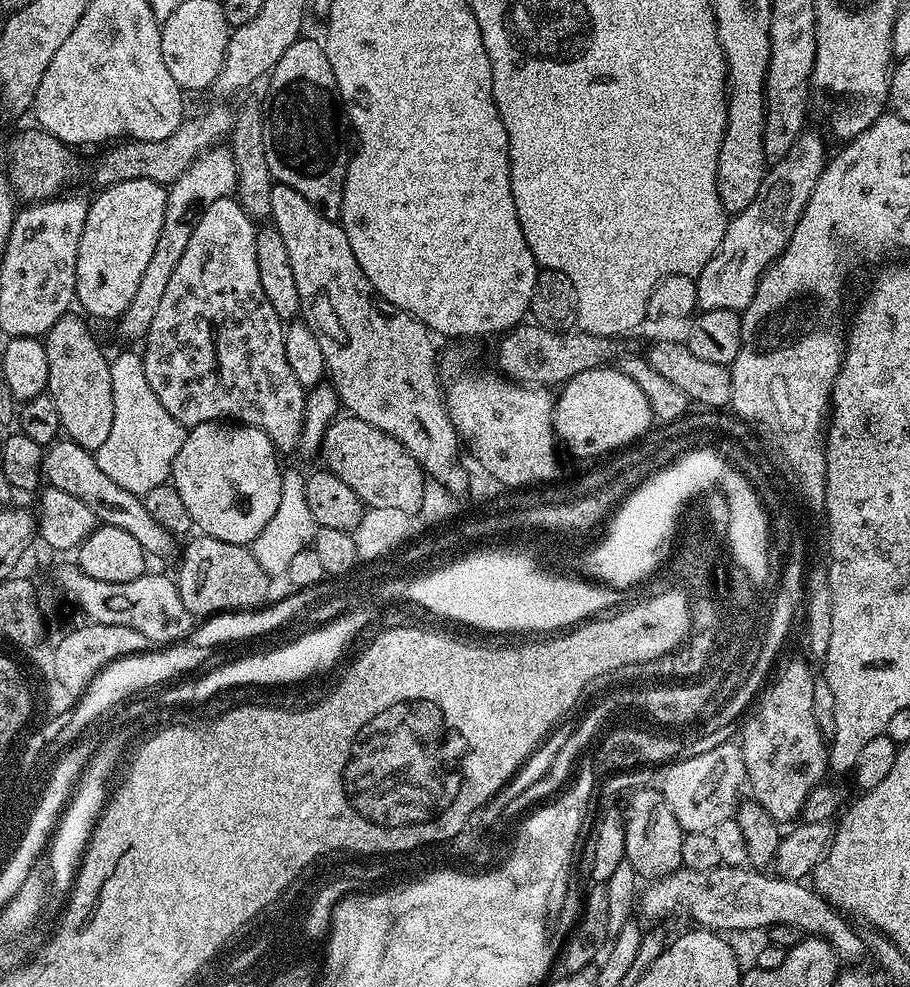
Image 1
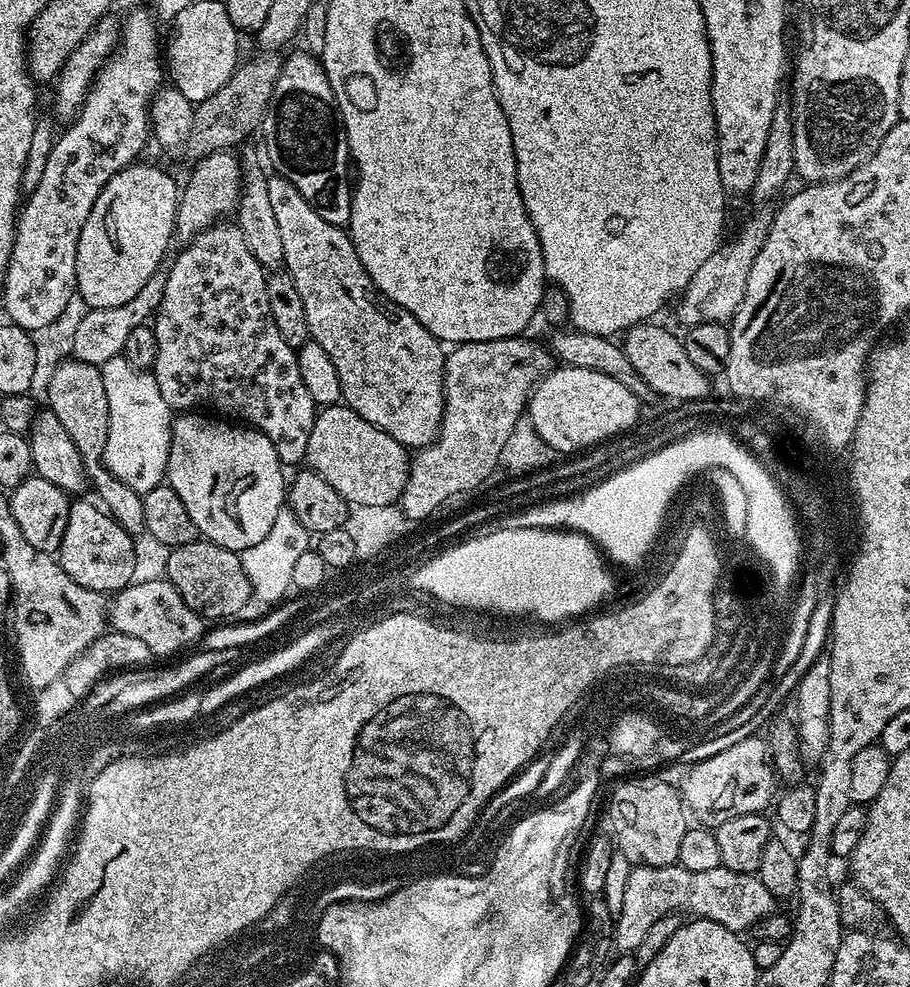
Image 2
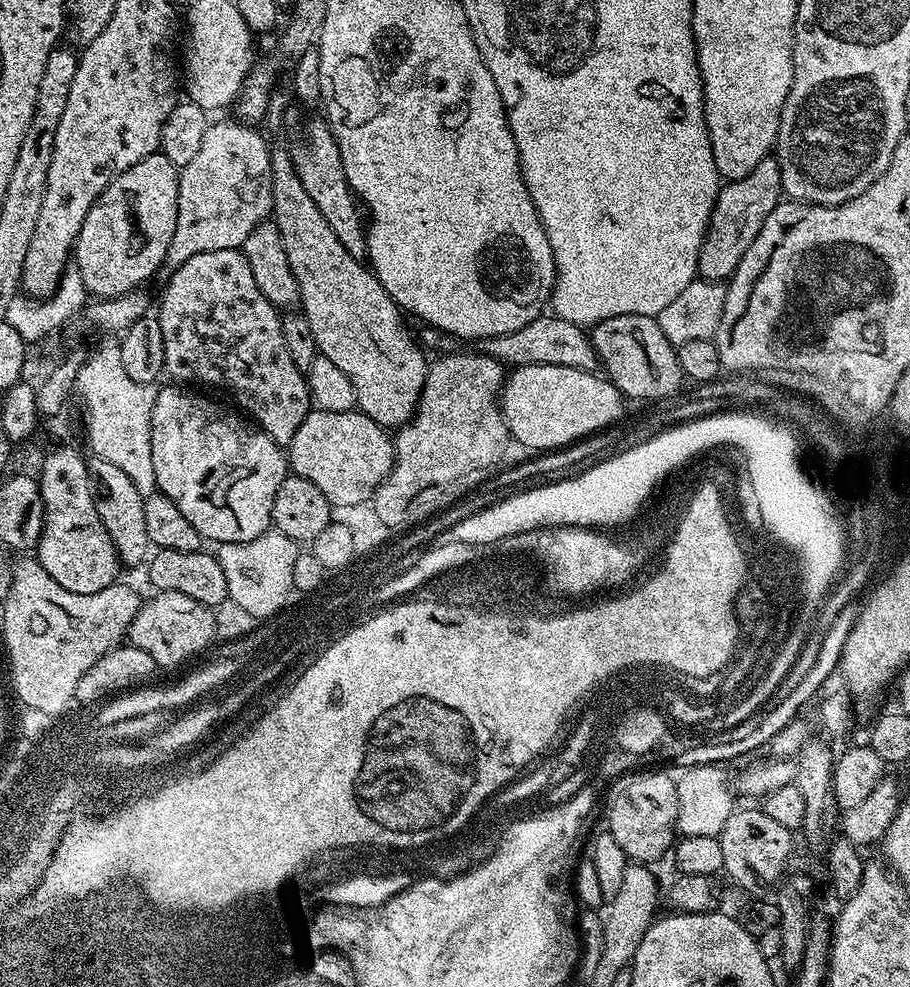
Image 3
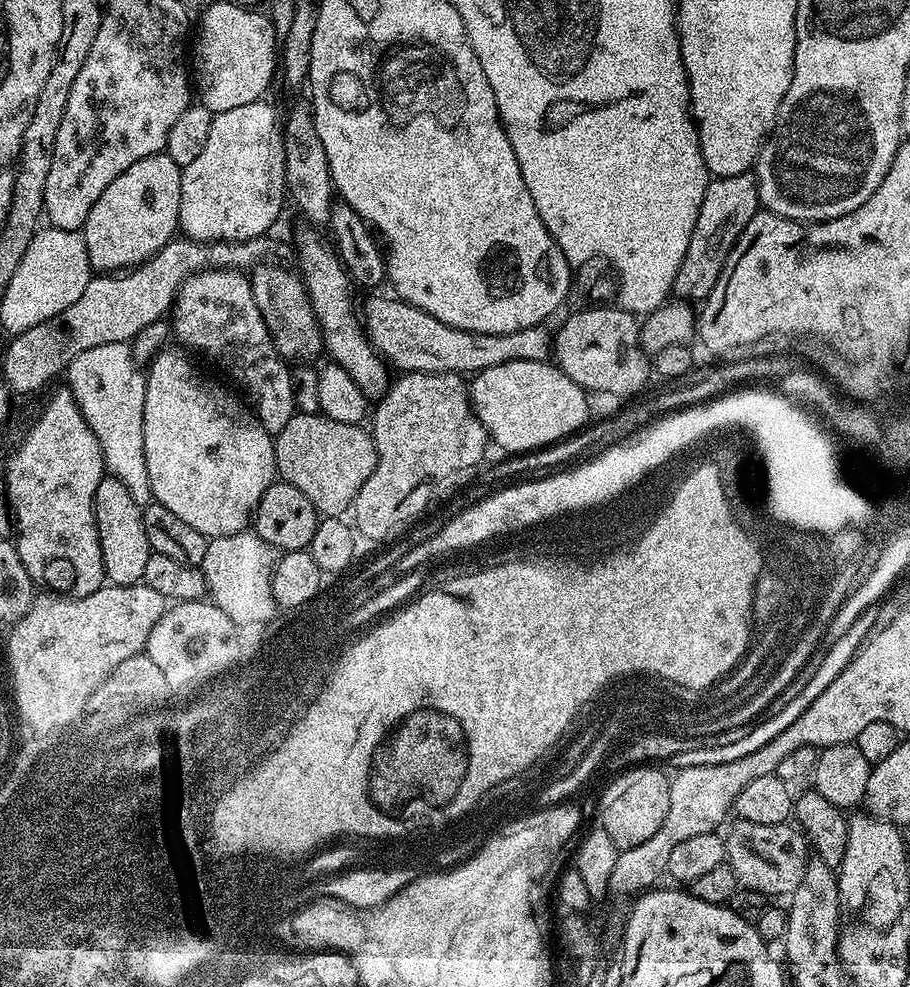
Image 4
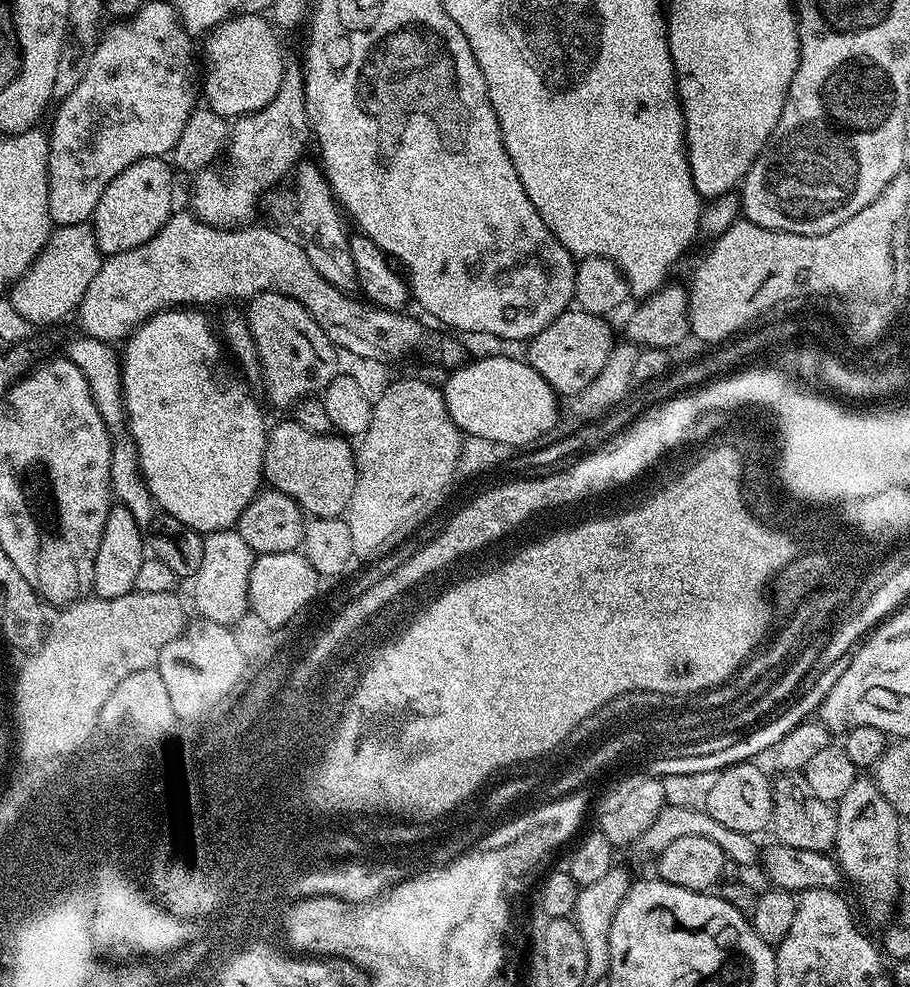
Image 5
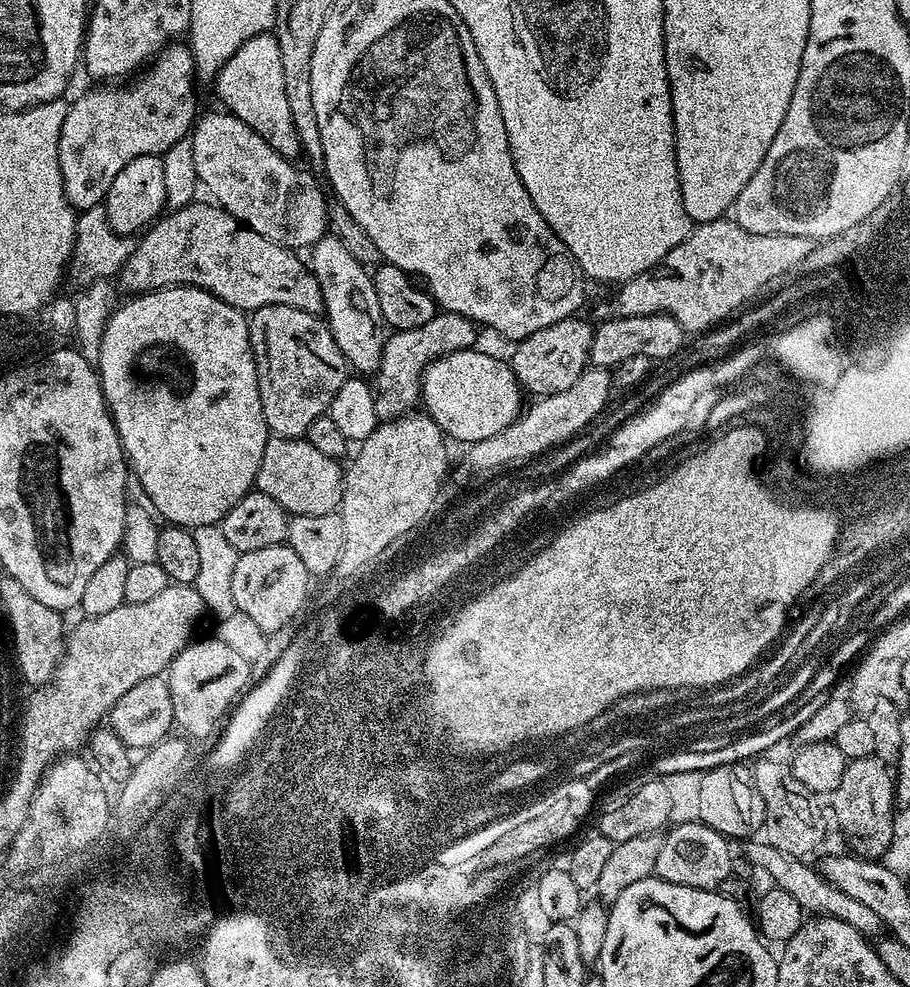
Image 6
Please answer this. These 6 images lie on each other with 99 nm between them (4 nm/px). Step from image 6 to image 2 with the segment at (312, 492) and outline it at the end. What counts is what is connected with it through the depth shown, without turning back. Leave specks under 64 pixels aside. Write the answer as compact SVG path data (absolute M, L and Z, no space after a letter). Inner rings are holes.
M341 402L317 411L314 430L310 430L310 446L306 446L306 464L311 471L326 478L349 505L395 505L408 481L410 452L390 438L386 430L370 426L370 422Z

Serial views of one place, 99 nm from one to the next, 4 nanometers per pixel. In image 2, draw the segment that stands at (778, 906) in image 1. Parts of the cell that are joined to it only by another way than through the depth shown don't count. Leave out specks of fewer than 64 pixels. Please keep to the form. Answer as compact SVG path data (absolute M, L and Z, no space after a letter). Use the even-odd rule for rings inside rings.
M678 863L670 866L636 866L626 882L622 910L614 917L616 929L612 942L617 953L632 954L641 945L650 926L658 918L672 912L718 922L718 926L744 934L754 922L758 922L758 918L766 918L777 908L776 897L766 890L766 886L762 886L759 876L751 872L735 872L723 866L702 872L686 870Z

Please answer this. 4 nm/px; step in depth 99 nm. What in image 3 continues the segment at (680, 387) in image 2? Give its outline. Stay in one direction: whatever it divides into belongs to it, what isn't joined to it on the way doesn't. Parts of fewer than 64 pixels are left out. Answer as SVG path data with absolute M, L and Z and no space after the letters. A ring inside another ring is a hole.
M618 314L618 318L606 318L591 325L590 339L599 367L605 368L607 379L629 401L664 402L675 397L672 395L679 390L680 383L685 383L686 377L676 357L677 345L662 334L655 316Z

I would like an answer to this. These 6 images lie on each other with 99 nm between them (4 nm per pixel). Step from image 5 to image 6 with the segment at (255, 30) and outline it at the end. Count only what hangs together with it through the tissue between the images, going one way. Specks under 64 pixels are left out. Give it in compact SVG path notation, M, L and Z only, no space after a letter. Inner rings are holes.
M273 33L256 35L240 46L224 63L216 76L214 87L223 102L221 105L246 122L280 156L294 160L302 154L290 106L287 105L281 51Z

